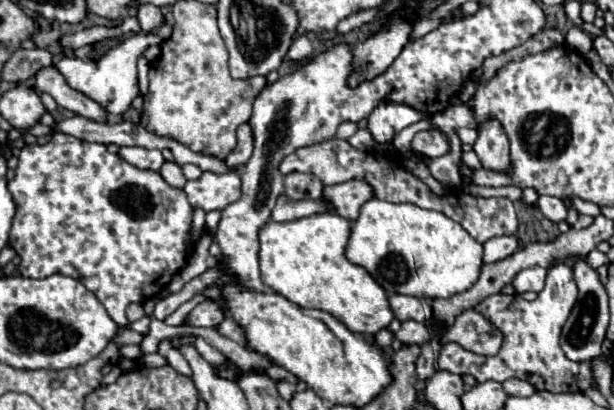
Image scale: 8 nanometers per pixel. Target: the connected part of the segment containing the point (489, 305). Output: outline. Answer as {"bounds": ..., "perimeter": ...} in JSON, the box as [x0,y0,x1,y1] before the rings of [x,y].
{"bounds":[438,264,596,392],"perimeter":[[[554,264],[548,270],[546,286],[536,296],[536,300],[527,301],[519,294],[494,294],[480,302],[474,310],[488,318],[504,336],[502,348],[496,356],[480,356],[464,350],[456,342],[448,342],[442,346],[438,356],[438,370],[448,370],[454,374],[472,374],[478,382],[504,382],[508,378],[520,378],[530,382],[536,390],[548,392],[586,392],[596,386],[596,378],[592,372],[591,361],[570,362],[562,350],[558,348],[558,336],[562,324],[566,322],[574,302],[578,296],[578,288],[574,282],[572,268],[566,264]]]}

